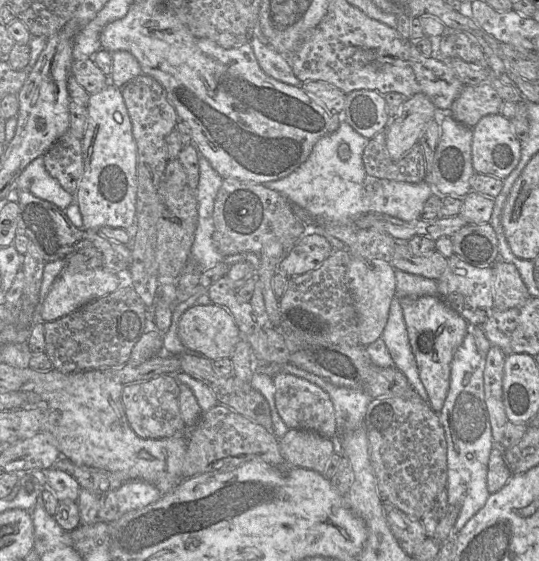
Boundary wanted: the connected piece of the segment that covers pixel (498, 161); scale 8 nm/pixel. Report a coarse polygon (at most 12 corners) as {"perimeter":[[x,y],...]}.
{"perimeter":[[511,119],[472,128],[475,173],[504,180],[521,158]]}

